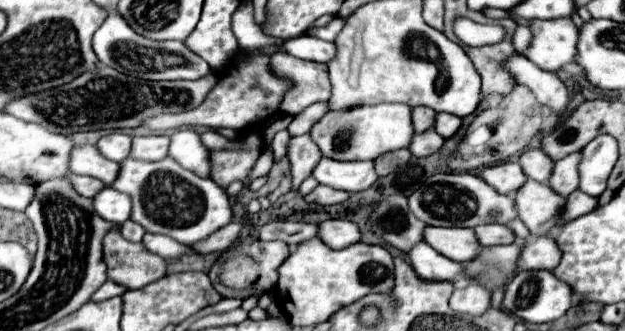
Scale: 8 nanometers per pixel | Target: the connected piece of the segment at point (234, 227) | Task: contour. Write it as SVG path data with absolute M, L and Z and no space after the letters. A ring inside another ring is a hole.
M234 219L228 227L218 229L218 233L212 233L210 237L206 237L206 241L198 241L198 245L190 245L190 249L194 249L200 255L226 251L228 247L232 247L232 243L236 243L238 235L240 235L240 221Z

